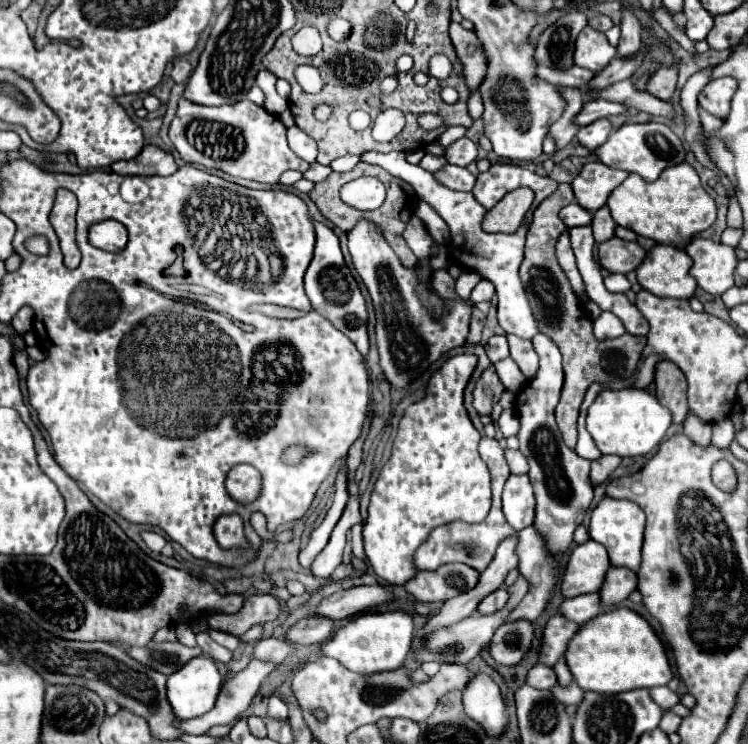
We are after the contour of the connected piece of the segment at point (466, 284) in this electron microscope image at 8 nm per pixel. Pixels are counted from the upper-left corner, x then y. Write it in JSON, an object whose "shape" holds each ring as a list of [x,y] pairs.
{"shape":[[[463,271],[461,277],[457,279],[457,293],[459,293],[459,297],[469,299],[473,287],[475,287],[479,281],[481,281],[481,277],[479,277],[477,273],[473,273],[473,271]]]}

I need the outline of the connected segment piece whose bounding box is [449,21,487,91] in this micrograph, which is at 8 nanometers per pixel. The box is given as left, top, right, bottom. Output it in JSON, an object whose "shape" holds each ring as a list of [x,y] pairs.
{"shape":[[[451,21],[449,25],[449,35],[455,45],[457,57],[463,61],[467,85],[473,91],[477,85],[481,85],[481,81],[485,79],[485,71],[487,71],[487,59],[485,59],[481,41],[477,39],[475,31],[465,31],[455,21]]]}

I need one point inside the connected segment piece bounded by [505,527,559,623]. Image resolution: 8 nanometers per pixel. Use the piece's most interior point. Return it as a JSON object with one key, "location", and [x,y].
{"location":[540,569]}

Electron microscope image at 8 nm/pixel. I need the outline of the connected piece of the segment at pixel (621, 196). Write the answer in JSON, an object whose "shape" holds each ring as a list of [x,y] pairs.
{"shape":[[[679,163],[661,173],[653,183],[645,183],[639,175],[631,173],[617,191],[609,195],[607,207],[617,225],[633,229],[641,237],[649,237],[661,245],[685,249],[697,233],[709,229],[717,219],[717,205],[703,189],[697,171],[689,163]]]}

